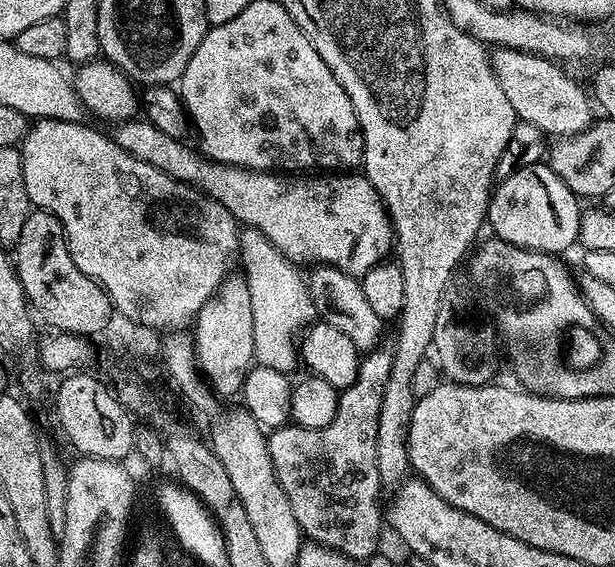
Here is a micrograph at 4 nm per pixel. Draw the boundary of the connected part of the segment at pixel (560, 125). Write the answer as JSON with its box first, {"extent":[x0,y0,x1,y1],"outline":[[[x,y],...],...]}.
{"extent":[489,46,590,138],"outline":[[[497,46],[490,52],[493,52],[489,56],[489,64],[493,67],[492,79],[497,81],[505,100],[511,102],[518,121],[534,124],[541,134],[550,132],[553,138],[568,136],[589,127],[590,97],[586,93],[585,97],[559,69],[553,68],[552,59],[518,48]]]}

